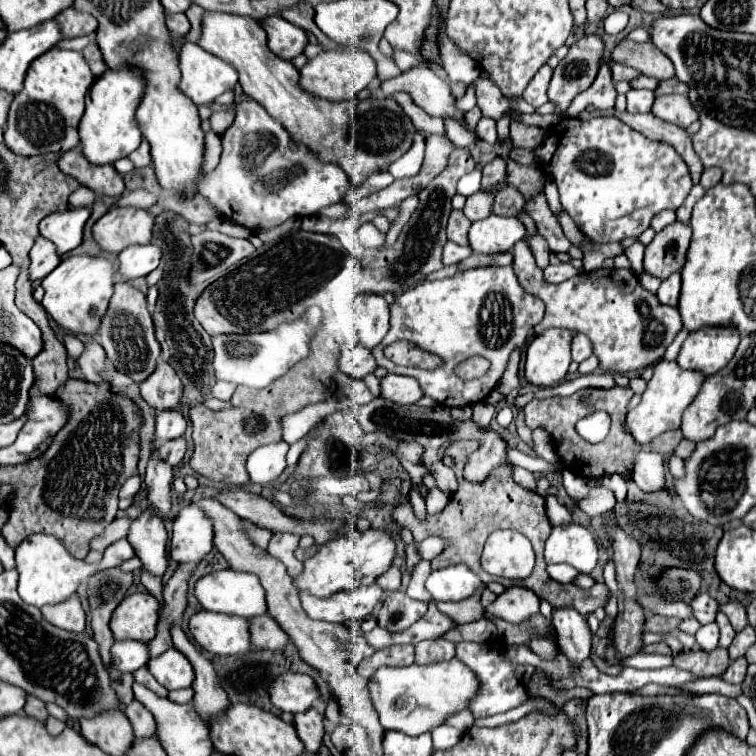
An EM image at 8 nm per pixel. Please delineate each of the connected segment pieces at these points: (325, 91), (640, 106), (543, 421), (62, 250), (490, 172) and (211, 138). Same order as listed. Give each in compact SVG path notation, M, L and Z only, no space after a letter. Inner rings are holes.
M343 50L343 52L321 52L319 56L311 58L301 70L299 70L299 86L309 92L311 96L331 100L331 102L341 102L355 98L357 92L365 90L369 82L377 76L375 70L375 60L361 50Z
M631 90L627 92L627 110L633 112L649 112L651 104L655 102L653 90Z
M615 386L611 390L597 390L597 388L585 388L575 392L573 396L567 398L547 398L547 400L531 400L525 406L525 418L527 418L527 426L529 428L537 428L543 426L555 440L557 444L557 452L559 458L563 462L563 466L567 466L571 472L575 474L585 474L589 478L603 478L605 474L621 474L627 480L631 478L631 470L633 470L633 458L635 452L639 448L643 448L641 444L637 444L625 430L623 430L623 420L627 414L627 404L633 396L631 388L621 388ZM595 410L605 410L611 416L611 430L607 434L607 438L599 444L591 444L587 440L583 440L577 432L575 432L575 422L585 418L587 414L595 412Z
M69 208L67 212L55 212L41 220L39 232L51 240L57 246L57 254L63 256L81 244L83 226L89 214L89 208Z
M495 158L483 168L483 180L481 180L481 190L493 192L495 186L507 184L507 168L503 158Z
M215 132L205 134L205 160L203 160L203 174L215 170L221 156L221 140Z

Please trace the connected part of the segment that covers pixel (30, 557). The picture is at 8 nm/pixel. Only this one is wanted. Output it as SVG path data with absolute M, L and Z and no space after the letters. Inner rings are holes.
M31 534L27 540L23 540L23 544L19 544L15 548L15 568L19 572L19 596L27 604L37 606L37 608L41 608L45 604L59 604L59 602L67 600L71 594L75 594L79 584L85 582L95 572L119 566L121 562L125 562L125 560L129 560L133 556L135 556L135 550L131 550L131 544L123 538L123 540L117 540L115 544L111 544L103 552L101 562L87 564L83 560L73 558L55 536Z

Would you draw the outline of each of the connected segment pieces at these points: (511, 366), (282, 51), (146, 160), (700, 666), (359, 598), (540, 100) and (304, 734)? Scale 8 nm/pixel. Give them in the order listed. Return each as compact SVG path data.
M515 350L515 352L511 354L511 360L509 360L507 368L505 368L505 374L501 376L501 380L499 380L499 384L497 384L497 390L499 390L501 394L505 394L505 396L507 396L513 388L517 388L517 386L519 386L517 366L519 366L519 352Z
M279 14L267 16L265 20L261 20L261 28L267 34L267 42L269 42L267 46L283 60L293 60L303 52L307 44L305 30L287 22Z
M143 140L143 142L141 142L141 146L139 146L135 152L131 152L131 154L129 154L129 158L131 158L131 162L133 162L137 168L141 168L141 166L149 166L149 164L151 164L149 142L147 142L147 140Z
M693 648L675 656L675 666L689 670L697 676L723 676L729 662L729 654L723 648L717 648L715 652L703 652L701 648Z
M371 584L367 588L343 590L329 598L315 598L307 592L301 592L299 596L305 612L313 620L343 624L349 620L365 620L381 602L383 590L379 584Z
M543 66L535 76L533 80L529 82L527 90L523 92L523 100L533 104L535 108L537 106L543 106L547 102L547 86L549 86L549 80L551 80L551 72L553 68L551 66Z
M309 708L309 712L299 712L295 714L295 728L297 734L301 738L301 742L305 744L307 752L317 752L321 742L323 742L323 720L325 716L317 710L317 708Z

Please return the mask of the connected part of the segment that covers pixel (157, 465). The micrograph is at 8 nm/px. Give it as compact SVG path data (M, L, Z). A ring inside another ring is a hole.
M157 444L151 448L151 458L147 464L145 486L149 488L149 502L151 506L167 516L171 510L171 482L173 482L173 468L163 458L155 456Z

